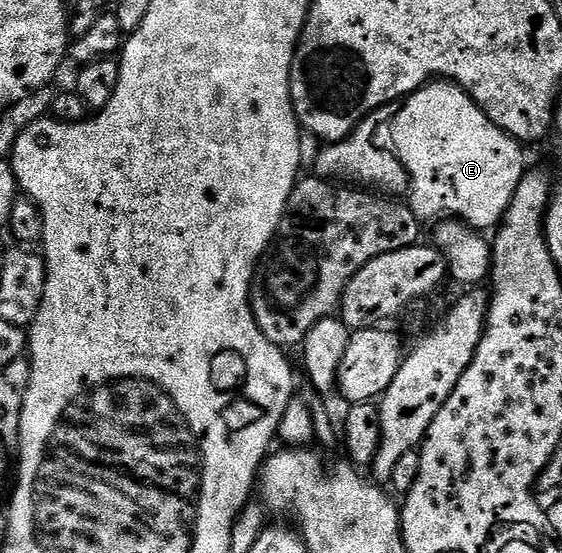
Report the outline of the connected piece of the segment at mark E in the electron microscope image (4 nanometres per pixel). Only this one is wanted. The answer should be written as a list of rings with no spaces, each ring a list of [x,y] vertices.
[[[446,79],[432,80],[398,106],[395,120],[391,123],[391,143],[411,176],[411,210],[424,222],[458,219],[480,231],[494,230],[502,222],[525,172],[524,146],[493,124],[460,85]]]

